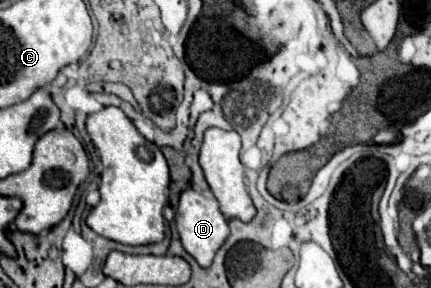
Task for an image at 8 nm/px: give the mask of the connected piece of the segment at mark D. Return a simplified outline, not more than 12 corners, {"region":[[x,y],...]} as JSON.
{"region":[[182,190],[176,230],[200,268],[230,234],[218,200]]}

